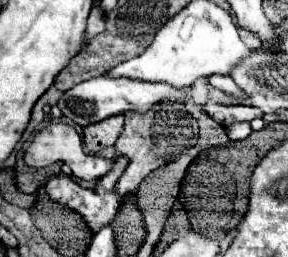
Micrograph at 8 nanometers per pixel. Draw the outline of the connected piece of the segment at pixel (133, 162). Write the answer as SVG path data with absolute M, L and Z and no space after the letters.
M178 102L158 104L158 108L152 108L146 114L138 114L138 112L128 114L126 112L124 114L124 132L118 138L114 148L116 148L116 154L126 156L130 162L128 162L126 172L120 176L120 180L116 184L116 194L118 196L134 194L150 172L176 160L182 152L192 148L196 142L198 142L198 124Z

